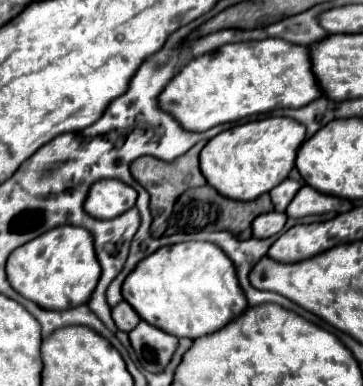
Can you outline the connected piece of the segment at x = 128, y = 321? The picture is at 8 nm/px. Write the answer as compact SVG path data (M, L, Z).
M126 301L118 303L116 307L112 307L112 319L114 319L116 327L118 327L120 331L126 331L126 333L132 331L132 329L140 323L138 313L136 313Z

